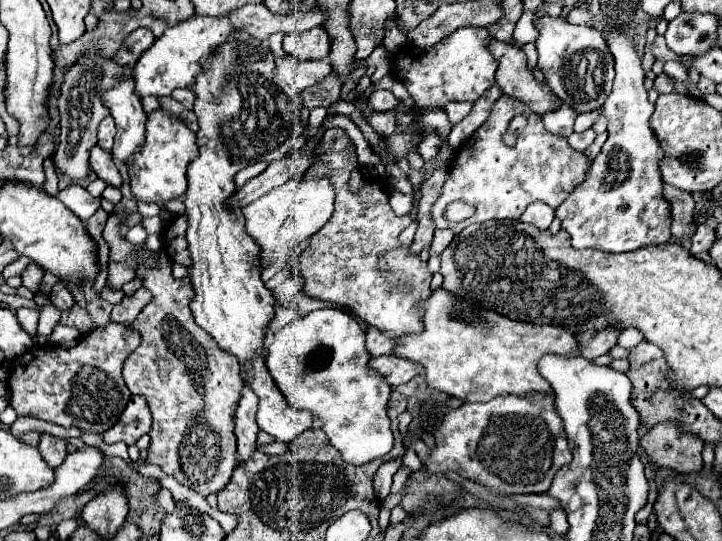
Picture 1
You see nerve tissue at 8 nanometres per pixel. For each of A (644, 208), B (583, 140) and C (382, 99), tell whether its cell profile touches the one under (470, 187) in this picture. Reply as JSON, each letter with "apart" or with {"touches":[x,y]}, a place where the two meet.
{"A":{"touches":[574,186]},"B":{"touches":[570,146]},"C":"apart"}

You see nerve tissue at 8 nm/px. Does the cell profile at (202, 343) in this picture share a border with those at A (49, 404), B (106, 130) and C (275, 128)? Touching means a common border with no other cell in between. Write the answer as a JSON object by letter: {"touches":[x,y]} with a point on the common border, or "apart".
{"A":{"touches":[128,357]},"B":"apart","C":{"touches":[205,329]}}

